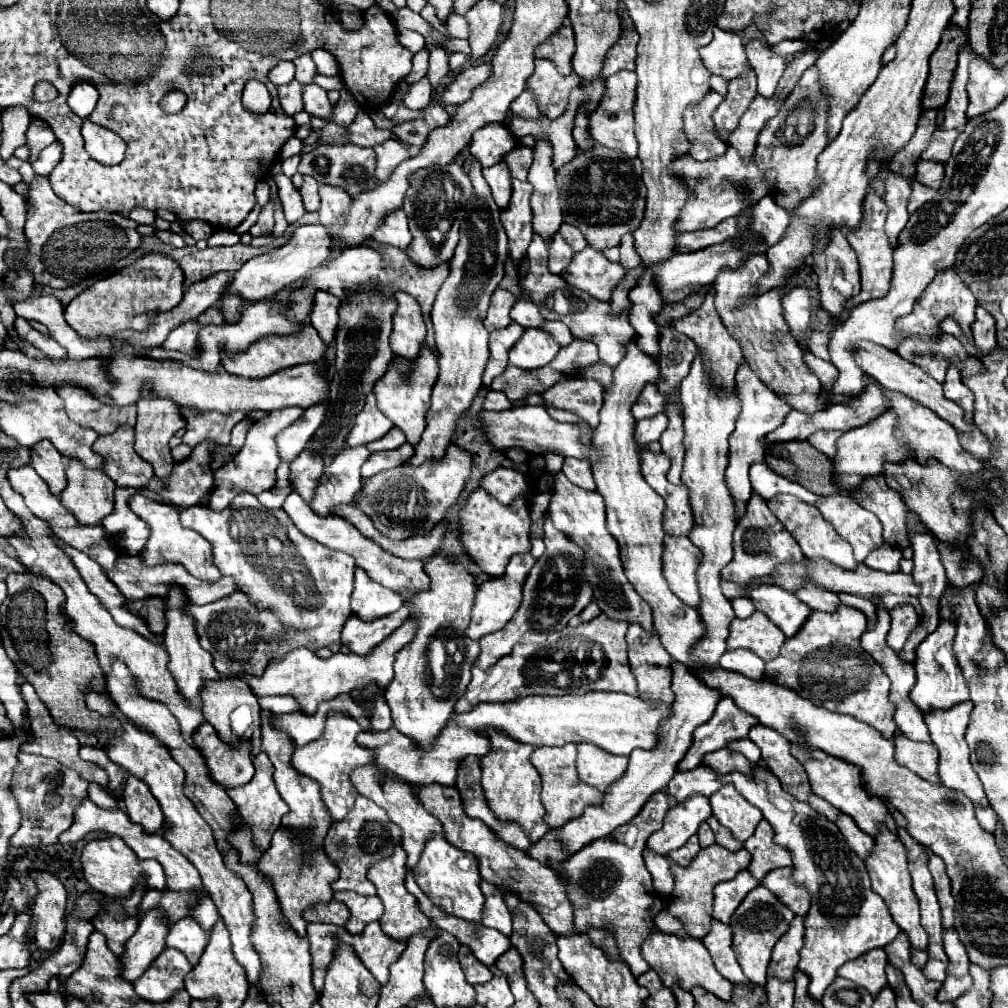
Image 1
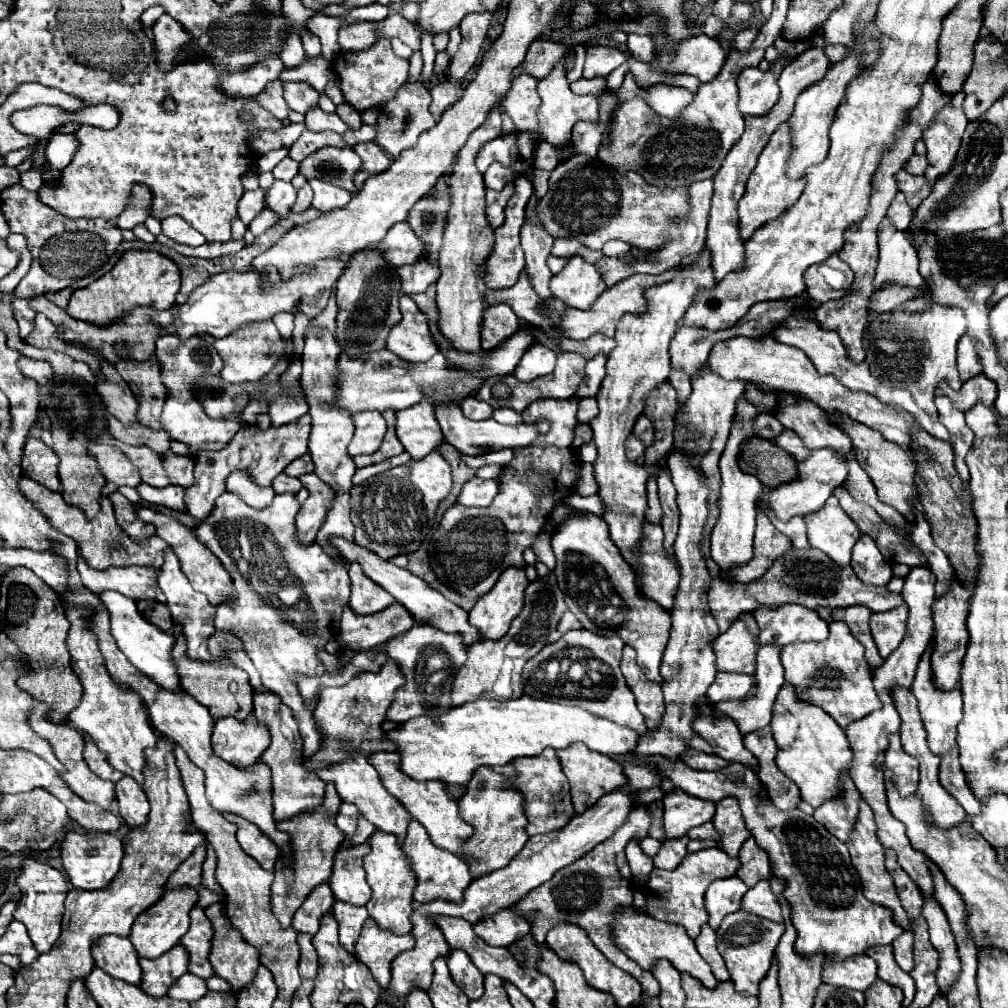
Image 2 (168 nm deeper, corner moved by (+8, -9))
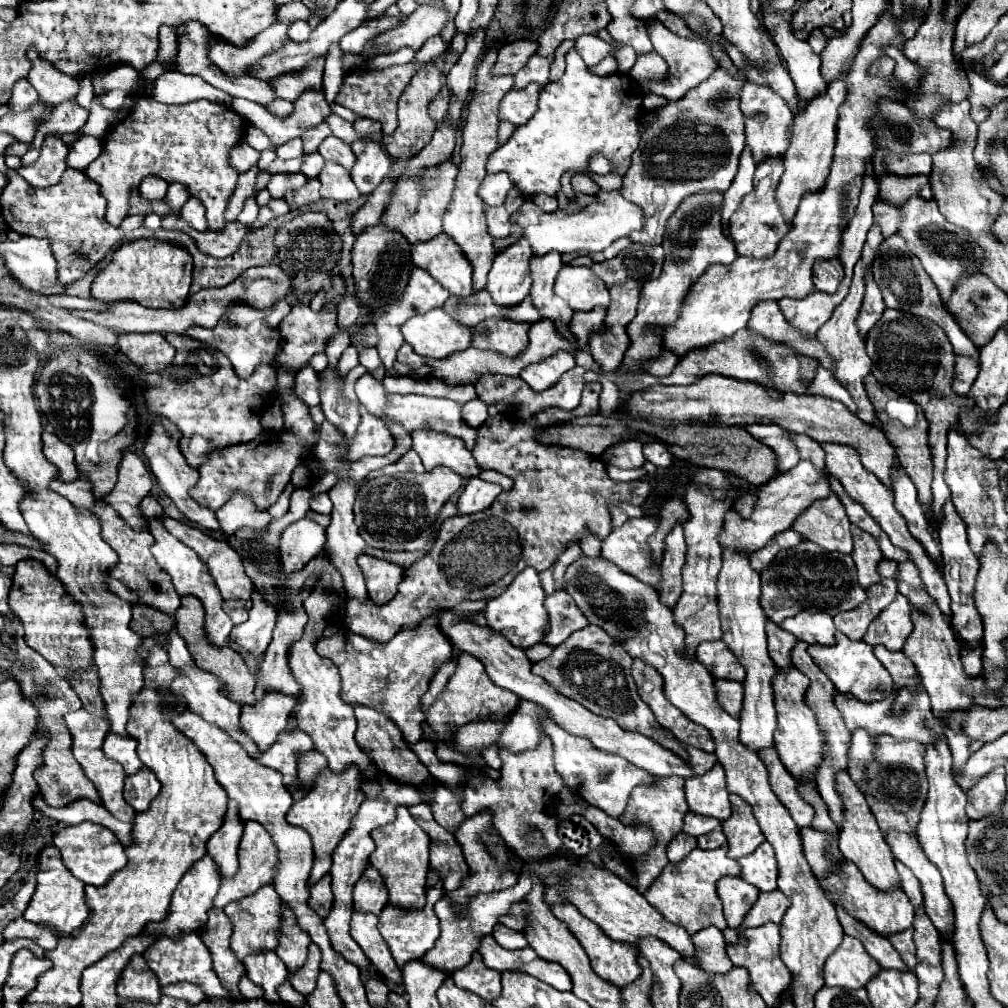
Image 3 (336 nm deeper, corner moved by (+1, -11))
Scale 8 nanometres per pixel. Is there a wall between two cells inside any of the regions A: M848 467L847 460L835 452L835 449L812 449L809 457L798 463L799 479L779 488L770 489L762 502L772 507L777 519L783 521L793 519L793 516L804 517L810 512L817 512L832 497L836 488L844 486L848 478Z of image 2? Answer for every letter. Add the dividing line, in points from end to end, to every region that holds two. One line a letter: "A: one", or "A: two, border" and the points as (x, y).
A: one

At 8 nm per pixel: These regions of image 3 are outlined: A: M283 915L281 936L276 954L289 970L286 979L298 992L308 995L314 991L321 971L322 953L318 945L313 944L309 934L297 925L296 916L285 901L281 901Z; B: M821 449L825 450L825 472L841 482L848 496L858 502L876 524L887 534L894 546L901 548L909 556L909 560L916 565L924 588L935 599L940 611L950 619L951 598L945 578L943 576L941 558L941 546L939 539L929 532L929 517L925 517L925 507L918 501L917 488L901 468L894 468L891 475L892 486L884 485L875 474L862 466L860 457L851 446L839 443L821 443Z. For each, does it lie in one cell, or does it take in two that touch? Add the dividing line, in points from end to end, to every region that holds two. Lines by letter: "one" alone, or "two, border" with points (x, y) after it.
A: two, border (311, 943), (308, 945), (303, 963), (298, 969), (289, 972)
B: two, border (891, 488), (893, 491), (893, 506), (905, 520), (908, 530), (929, 555), (941, 562)

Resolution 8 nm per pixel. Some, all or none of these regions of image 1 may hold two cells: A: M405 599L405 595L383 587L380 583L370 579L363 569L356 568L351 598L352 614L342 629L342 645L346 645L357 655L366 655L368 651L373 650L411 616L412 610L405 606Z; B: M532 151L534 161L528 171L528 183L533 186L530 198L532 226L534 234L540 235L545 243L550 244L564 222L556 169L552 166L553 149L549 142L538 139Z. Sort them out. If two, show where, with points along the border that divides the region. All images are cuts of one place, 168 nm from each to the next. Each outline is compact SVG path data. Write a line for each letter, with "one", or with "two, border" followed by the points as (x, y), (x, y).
A: two, border (404, 604), (391, 613), (374, 618), (371, 621), (366, 621), (352, 613)
B: one

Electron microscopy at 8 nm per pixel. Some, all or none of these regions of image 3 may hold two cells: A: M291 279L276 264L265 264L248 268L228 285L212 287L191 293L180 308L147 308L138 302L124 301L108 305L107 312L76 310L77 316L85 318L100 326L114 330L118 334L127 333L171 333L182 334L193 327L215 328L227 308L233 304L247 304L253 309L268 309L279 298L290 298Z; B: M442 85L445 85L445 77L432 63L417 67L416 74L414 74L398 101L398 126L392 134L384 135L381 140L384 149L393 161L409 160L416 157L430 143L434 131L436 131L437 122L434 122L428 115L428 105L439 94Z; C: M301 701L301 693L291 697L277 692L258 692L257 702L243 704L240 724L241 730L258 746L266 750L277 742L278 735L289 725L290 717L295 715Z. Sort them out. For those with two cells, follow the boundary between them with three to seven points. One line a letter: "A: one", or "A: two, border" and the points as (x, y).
A: one
B: one
C: one

